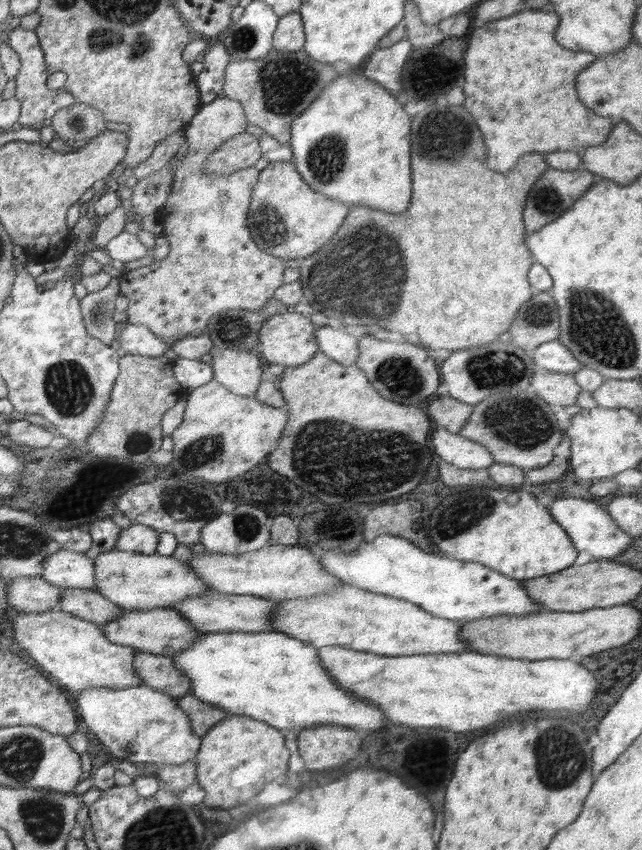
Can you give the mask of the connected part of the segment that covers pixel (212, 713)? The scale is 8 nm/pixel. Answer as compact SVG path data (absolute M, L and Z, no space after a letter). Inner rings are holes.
M190 692L174 699L175 703L189 718L192 732L196 736L203 737L219 720L226 718L228 715L232 715L218 706L212 706L207 702L198 700Z

